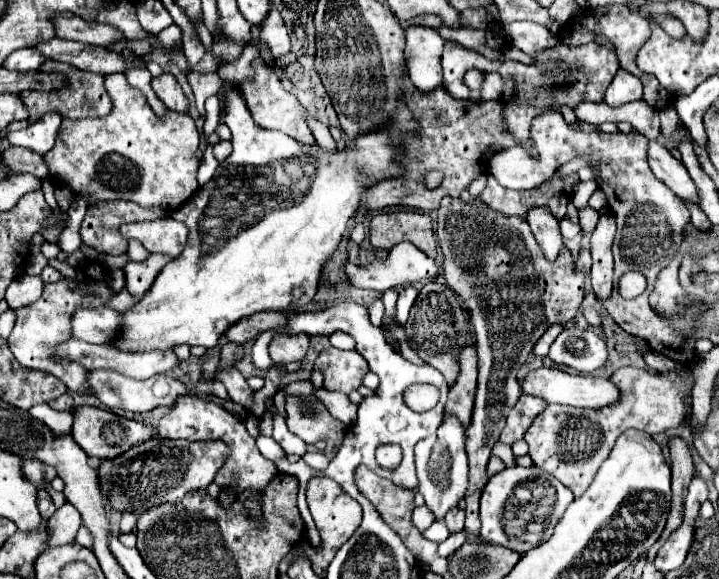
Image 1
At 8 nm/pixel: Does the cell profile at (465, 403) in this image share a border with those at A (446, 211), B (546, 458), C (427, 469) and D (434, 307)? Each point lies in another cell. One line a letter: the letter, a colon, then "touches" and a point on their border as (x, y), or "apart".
A: touches (476, 383)
B: apart
C: touches (458, 420)
D: touches (458, 360)

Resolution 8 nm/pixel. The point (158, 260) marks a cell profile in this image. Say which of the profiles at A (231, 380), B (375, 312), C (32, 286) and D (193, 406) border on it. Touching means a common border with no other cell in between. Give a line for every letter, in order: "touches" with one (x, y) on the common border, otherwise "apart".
A: apart
B: apart
C: apart
D: apart

